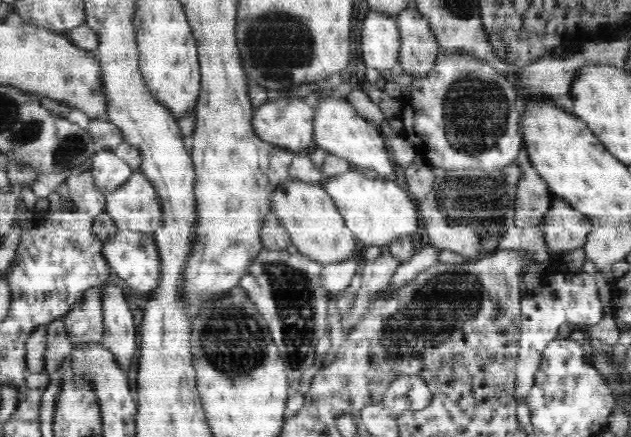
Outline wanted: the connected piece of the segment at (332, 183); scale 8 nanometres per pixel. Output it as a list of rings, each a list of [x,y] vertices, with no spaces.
[[[351,170],[335,177],[328,177],[322,185],[335,202],[339,213],[343,215],[345,225],[353,231],[362,248],[380,247],[411,234],[417,234],[421,230],[415,200],[411,200],[411,194],[393,180],[379,180],[379,178],[371,180],[371,176],[367,178],[357,170]]]

